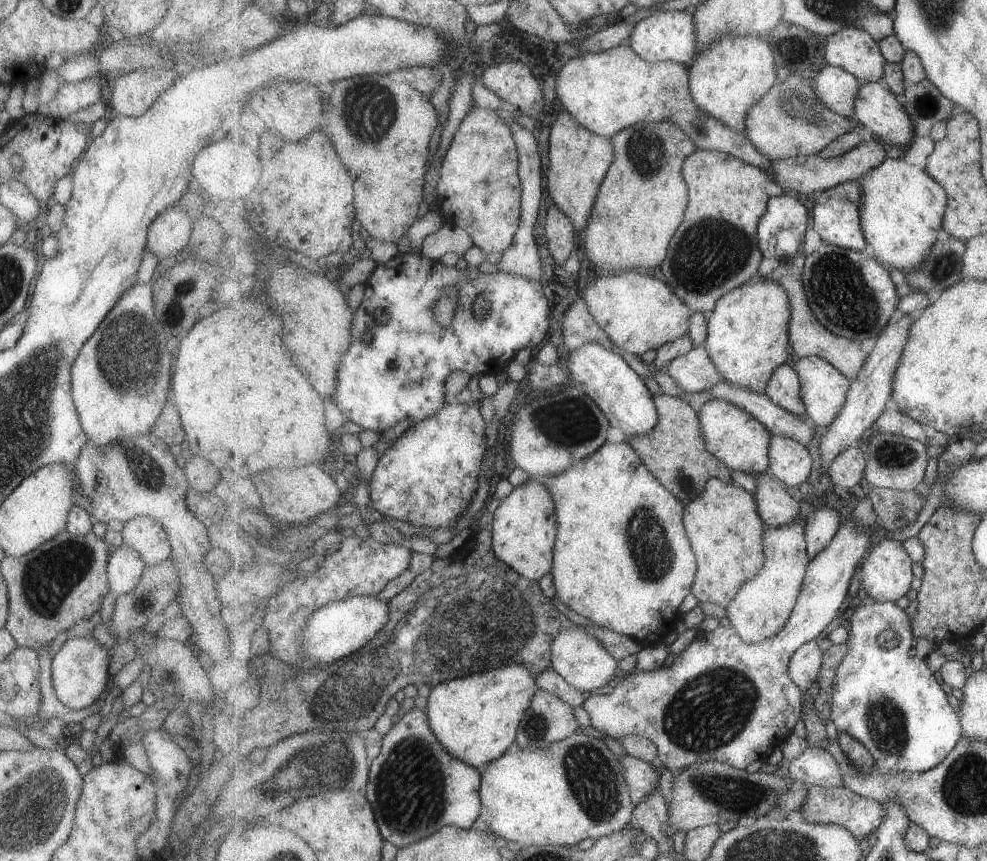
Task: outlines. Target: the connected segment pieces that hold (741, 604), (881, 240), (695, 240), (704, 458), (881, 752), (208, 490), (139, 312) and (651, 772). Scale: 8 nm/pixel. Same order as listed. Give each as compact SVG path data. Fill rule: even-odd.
M803 503L804 510L800 518L784 527L768 527L764 535L766 564L750 581L747 581L738 596L728 606L731 626L746 643L760 643L774 637L785 628L794 613L799 595L802 592L806 572L810 565L810 554L806 541L806 524L816 503Z
M889 157L885 159L878 167L875 167L870 171L869 177L864 180L861 178L859 182L862 186L862 208L860 209L860 212L862 214L863 234L866 235L869 246L873 248L873 256L880 262L883 262L883 264L888 264L891 268L900 270L903 274L911 273L930 257L931 251L934 249L934 244L938 241L938 234L942 232L944 228L944 218L948 207L947 189L940 182L937 182L928 171L921 170L918 166L908 163L903 157Z
M699 148L686 158L682 164L682 173L688 184L690 201L682 225L671 239L669 256L661 270L665 272L666 283L688 306L692 306L694 312L714 311L716 302L724 294L749 282L759 272L764 254L759 244L758 226L768 209L770 197L767 184L773 178L767 170L737 157Z
M664 393L654 396L654 401L660 414L658 426L651 433L638 435L627 442L635 447L643 462L646 462L663 486L680 501L690 502L705 492L713 477L733 484L732 468L707 450L699 412L687 401Z
M893 601L879 602L855 607L846 613L850 629L847 656L839 665L834 684L832 700L832 722L839 732L848 732L860 740L873 754L882 772L923 772L935 768L958 745L963 734L961 713L951 704L943 686L935 680L929 670L927 659L909 656L909 650L915 647L912 620L906 609L897 608ZM894 630L901 639L899 646L883 648L878 636L882 631Z
M192 455L186 460L183 472L189 488L210 496L224 475L210 460L201 455Z
M135 282L120 295L115 306L81 346L70 370L71 392L81 428L98 449L105 449L125 437L151 433L161 408L169 400L165 394L169 390L169 360L174 351L168 345L166 332L154 315L151 283L142 285Z
M629 754L619 758L626 768L626 781L630 786L634 803L639 804L659 788L660 771L650 762Z

